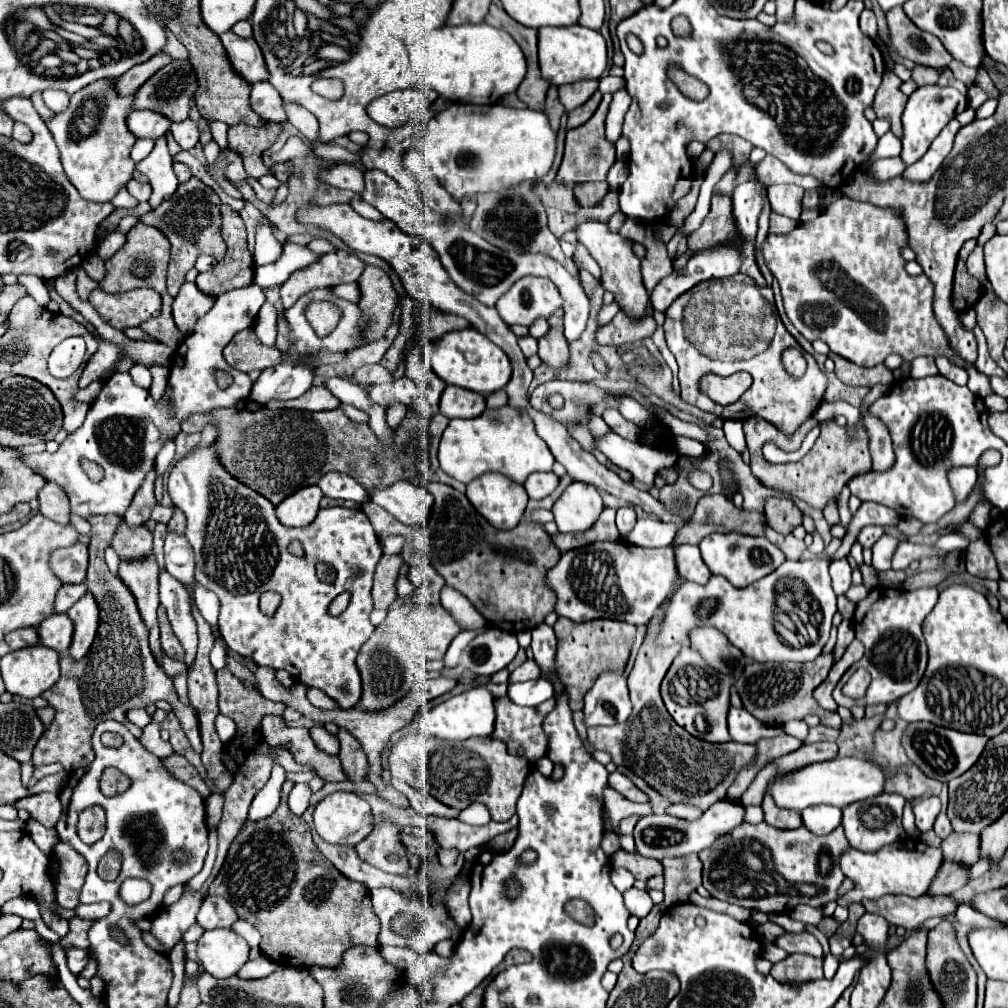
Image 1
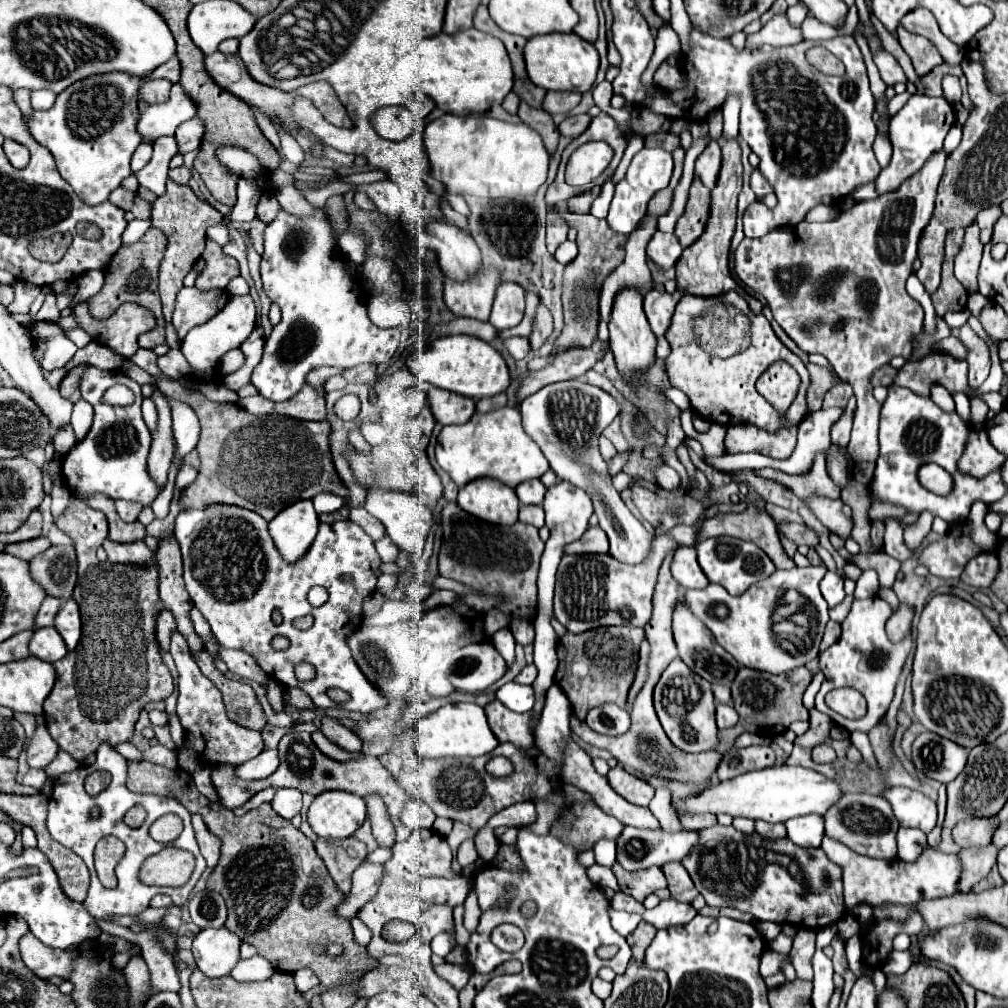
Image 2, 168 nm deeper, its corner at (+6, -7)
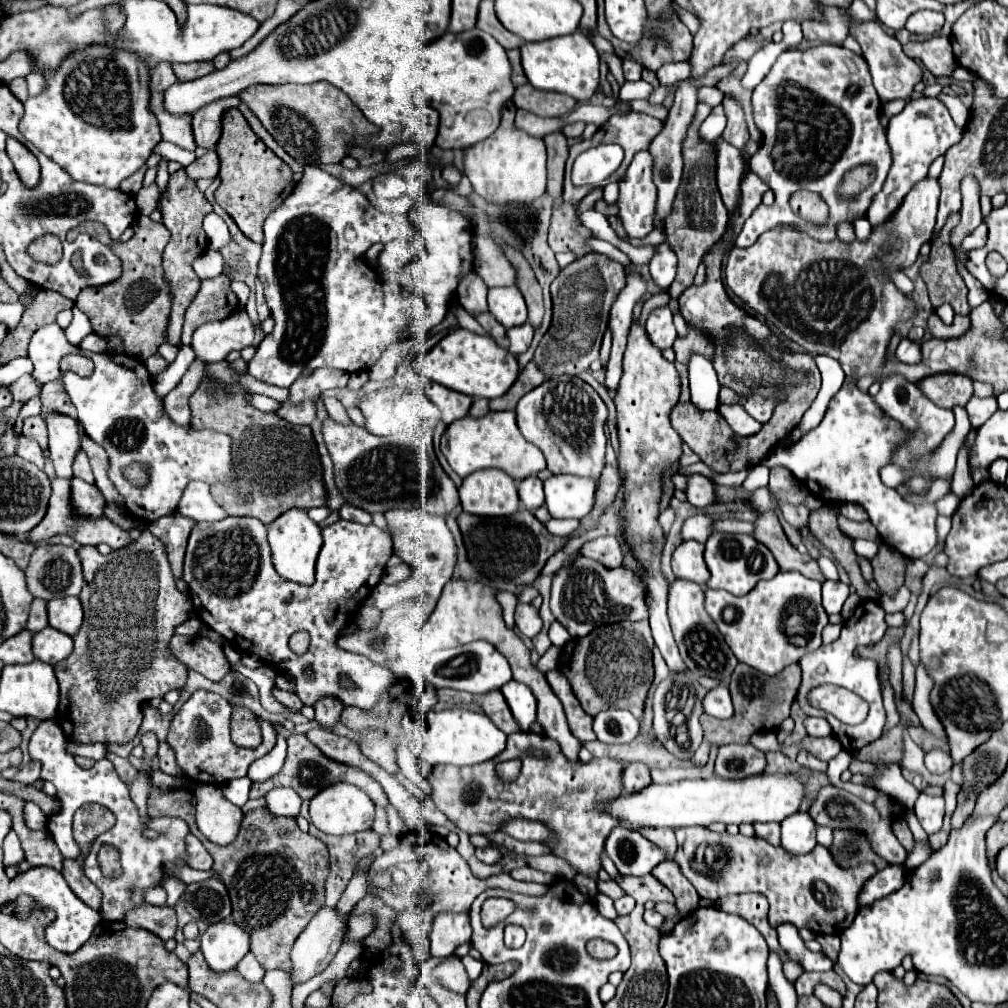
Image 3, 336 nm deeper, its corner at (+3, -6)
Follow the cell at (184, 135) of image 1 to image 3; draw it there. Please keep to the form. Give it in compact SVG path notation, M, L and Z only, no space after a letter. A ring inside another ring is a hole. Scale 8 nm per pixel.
M224 97L222 101L212 101L210 105L198 109L192 115L192 129L194 129L194 139L196 145L204 149L214 149L218 139L220 139L220 129L222 129L222 115L228 109L234 109L240 105L240 97Z

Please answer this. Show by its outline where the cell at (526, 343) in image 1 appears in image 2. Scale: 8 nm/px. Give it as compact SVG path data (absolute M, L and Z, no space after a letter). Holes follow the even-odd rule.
M519 336L507 338L507 340L503 340L503 344L505 344L505 348L509 350L509 354L511 354L515 360L523 360L523 358L529 354L529 350L531 350L529 340L527 340L527 338L519 338Z

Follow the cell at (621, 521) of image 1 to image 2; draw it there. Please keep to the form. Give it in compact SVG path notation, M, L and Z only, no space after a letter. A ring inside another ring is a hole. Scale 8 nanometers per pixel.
M581 380L555 382L539 392L527 396L521 406L523 428L525 432L543 448L549 448L549 464L559 480L567 480L579 488L583 488L591 500L595 514L599 516L599 526L609 536L609 554L619 562L637 564L641 562L649 548L653 536L641 526L641 522L631 514L631 510L621 500L619 492L613 488L607 472L607 464L597 450L597 438L603 428L613 422L613 418L621 412L621 404L605 390L585 384Z

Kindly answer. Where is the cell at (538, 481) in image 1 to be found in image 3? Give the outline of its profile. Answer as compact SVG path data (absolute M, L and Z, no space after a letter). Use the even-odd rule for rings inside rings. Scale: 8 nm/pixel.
M526 477L518 485L518 495L522 505L528 511L536 511L540 505L544 505L544 491L542 491L542 481L538 477Z

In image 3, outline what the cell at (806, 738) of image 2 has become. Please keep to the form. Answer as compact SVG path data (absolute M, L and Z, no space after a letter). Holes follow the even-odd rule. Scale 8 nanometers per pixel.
M800 751L798 759L796 759L802 767L808 767L812 771L818 771L818 773L824 773L826 771L826 763L824 761L818 761L814 755L810 755L808 751Z

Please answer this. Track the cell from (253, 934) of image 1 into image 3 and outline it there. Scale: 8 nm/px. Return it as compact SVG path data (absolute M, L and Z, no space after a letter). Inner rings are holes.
M254 953L244 955L244 959L238 963L236 969L238 969L240 975L242 975L246 981L250 981L250 983L260 983L262 977L264 977L264 973L266 973L266 971L262 969L262 965L256 961Z

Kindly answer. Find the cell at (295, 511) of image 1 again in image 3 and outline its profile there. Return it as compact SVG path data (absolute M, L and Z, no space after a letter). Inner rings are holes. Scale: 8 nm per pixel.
M290 509L268 525L268 543L272 549L272 565L286 581L294 581L298 585L312 585L314 579L314 565L318 551L322 547L320 527L308 517L304 509Z

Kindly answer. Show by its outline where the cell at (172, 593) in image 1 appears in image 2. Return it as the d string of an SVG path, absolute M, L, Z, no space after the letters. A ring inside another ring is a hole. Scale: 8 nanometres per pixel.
M179 630L171 632L171 648L169 648L175 664L177 664L177 672L179 672L179 700L177 700L177 716L185 728L187 738L191 740L195 752L199 754L199 760L203 764L243 764L251 758L255 758L257 754L261 754L263 750L263 738L261 732L257 730L247 730L243 726L239 726L237 722L231 722L223 704L223 698L219 694L219 690L211 684L211 680L207 680L197 662L193 660L187 640L183 638L183 634L179 634Z

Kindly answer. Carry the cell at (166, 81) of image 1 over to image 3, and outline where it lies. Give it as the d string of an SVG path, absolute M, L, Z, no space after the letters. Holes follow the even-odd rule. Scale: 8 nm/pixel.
M162 61L162 65L154 67L154 71L152 71L152 91L166 91L174 83L178 83L178 79L174 77L170 63Z

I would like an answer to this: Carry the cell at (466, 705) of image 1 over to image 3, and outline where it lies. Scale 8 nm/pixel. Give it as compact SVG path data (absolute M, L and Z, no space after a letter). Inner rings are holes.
M444 709L430 711L426 715L426 733L422 739L422 757L430 765L450 763L450 765L476 765L494 759L506 747L506 735L484 715L468 709Z

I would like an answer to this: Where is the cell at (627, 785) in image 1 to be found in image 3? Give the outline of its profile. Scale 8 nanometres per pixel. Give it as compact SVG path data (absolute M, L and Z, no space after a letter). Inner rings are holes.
M630 763L624 773L622 773L622 781L624 781L624 791L626 793L634 793L644 789L646 785L652 783L650 779L650 771L644 763Z

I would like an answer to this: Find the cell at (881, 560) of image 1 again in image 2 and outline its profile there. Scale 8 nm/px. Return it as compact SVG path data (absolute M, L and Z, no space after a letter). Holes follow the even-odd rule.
M865 570L861 574L861 578L857 580L857 590L855 590L855 598L869 598L875 596L879 590L879 576L875 570Z

